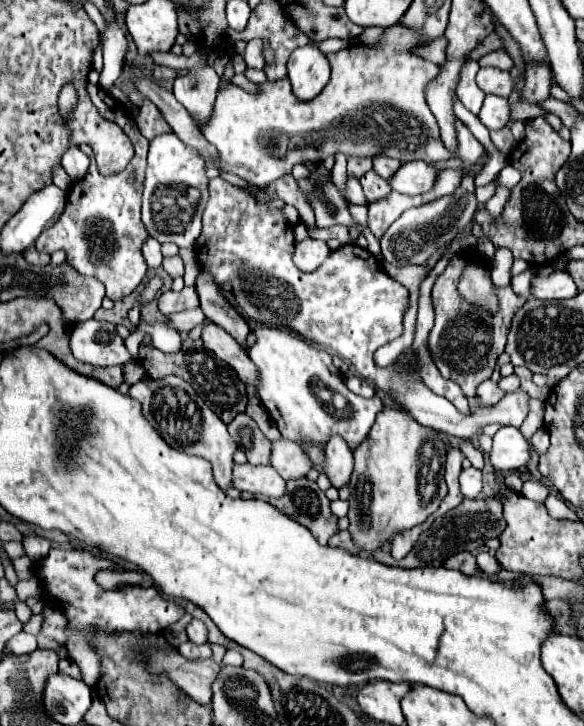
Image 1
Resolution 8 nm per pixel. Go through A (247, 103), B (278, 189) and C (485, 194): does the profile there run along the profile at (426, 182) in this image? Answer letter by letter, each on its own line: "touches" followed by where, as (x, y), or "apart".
A: touches (417, 159)
B: apart
C: apart

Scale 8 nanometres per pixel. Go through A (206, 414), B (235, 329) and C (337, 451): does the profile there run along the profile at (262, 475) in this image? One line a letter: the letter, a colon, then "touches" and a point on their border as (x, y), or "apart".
A: touches (232, 474)
B: apart
C: apart

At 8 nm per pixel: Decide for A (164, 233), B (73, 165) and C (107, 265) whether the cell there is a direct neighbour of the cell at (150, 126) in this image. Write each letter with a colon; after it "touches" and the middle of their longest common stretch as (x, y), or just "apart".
A: touches (160, 134)
B: apart
C: touches (140, 131)

